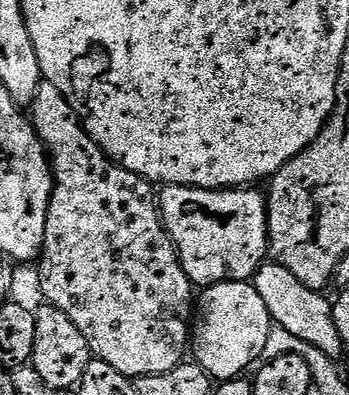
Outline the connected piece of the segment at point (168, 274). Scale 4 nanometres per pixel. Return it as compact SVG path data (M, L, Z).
M43 80L41 86L36 90L34 101L30 103L28 116L33 123L34 133L38 135L38 139L42 141L48 153L50 167L54 174L54 189L50 195L50 205L46 215L42 250L36 264L45 303L52 305L53 308L64 310L64 314L68 314L68 318L72 318L72 326L76 326L76 330L80 330L80 334L88 342L91 357L108 362L108 366L112 366L112 370L120 370L120 374L131 378L164 374L168 370L172 370L178 364L183 363L185 356L182 355L187 355L188 345L191 343L192 298L190 302L190 291L192 291L192 285L188 274L184 274L182 263L178 260L178 252L174 249L174 243L170 241L170 235L167 234L166 227L162 225L162 218L156 203L155 185L144 179L143 176L137 176L124 170L119 164L115 164L110 157L103 154L98 143L84 130L84 126L72 110L72 106L68 106L68 98L64 98L64 94L60 94L60 90L56 90L56 86L52 86L52 82Z

